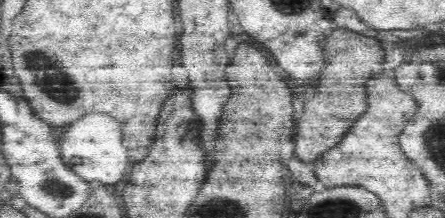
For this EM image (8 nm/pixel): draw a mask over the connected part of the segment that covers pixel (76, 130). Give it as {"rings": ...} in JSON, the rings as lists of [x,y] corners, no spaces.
{"rings":[[[90,111],[84,113],[84,117],[78,117],[74,121],[70,121],[68,125],[48,125],[52,136],[55,136],[57,144],[57,152],[59,153],[62,163],[71,169],[78,177],[91,184],[115,184],[130,157],[128,157],[128,149],[122,143],[122,125],[118,123],[116,117],[112,117],[110,113],[104,111]]]}

